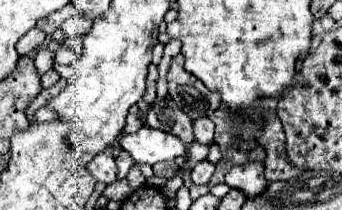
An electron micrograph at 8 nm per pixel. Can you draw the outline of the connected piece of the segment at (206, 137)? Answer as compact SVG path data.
M203 117L203 119L197 119L193 123L193 129L195 129L195 139L197 143L203 143L203 145L209 145L213 143L213 121Z

